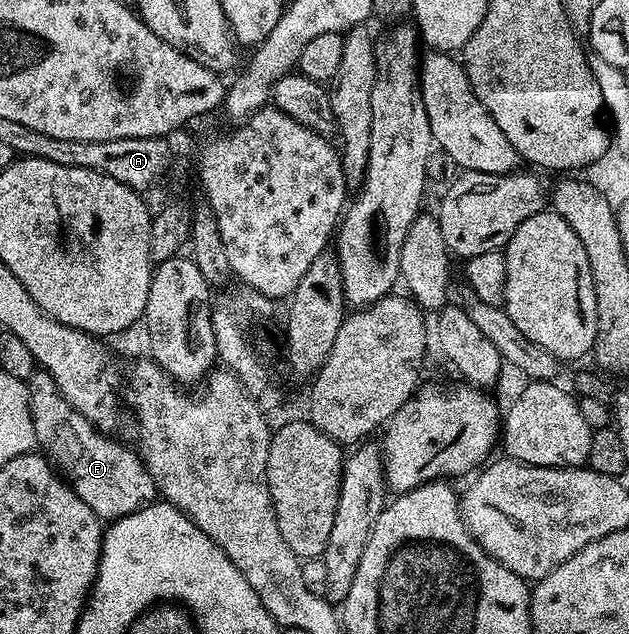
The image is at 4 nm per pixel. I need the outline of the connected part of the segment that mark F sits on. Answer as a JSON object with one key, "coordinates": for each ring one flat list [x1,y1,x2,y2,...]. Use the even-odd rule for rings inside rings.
{"coordinates":[[37,370,26,382,29,390,29,414,33,414,38,447,53,458,58,471,74,488,81,502,93,510,93,514,97,514,104,522,110,522,133,514,147,504,156,503,155,483,138,451,131,449,130,452,125,445,111,440,115,438,89,423,66,400,61,390,57,390,57,382,53,382,48,372]]}

